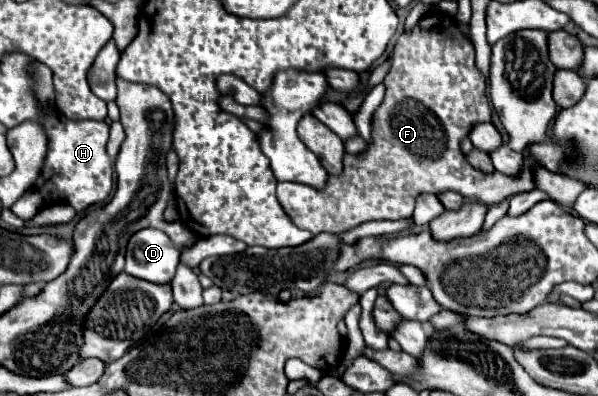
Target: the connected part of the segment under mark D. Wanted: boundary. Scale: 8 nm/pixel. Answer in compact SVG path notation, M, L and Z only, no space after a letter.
M144 228L128 240L124 272L164 284L172 280L178 258L180 248L162 230Z

